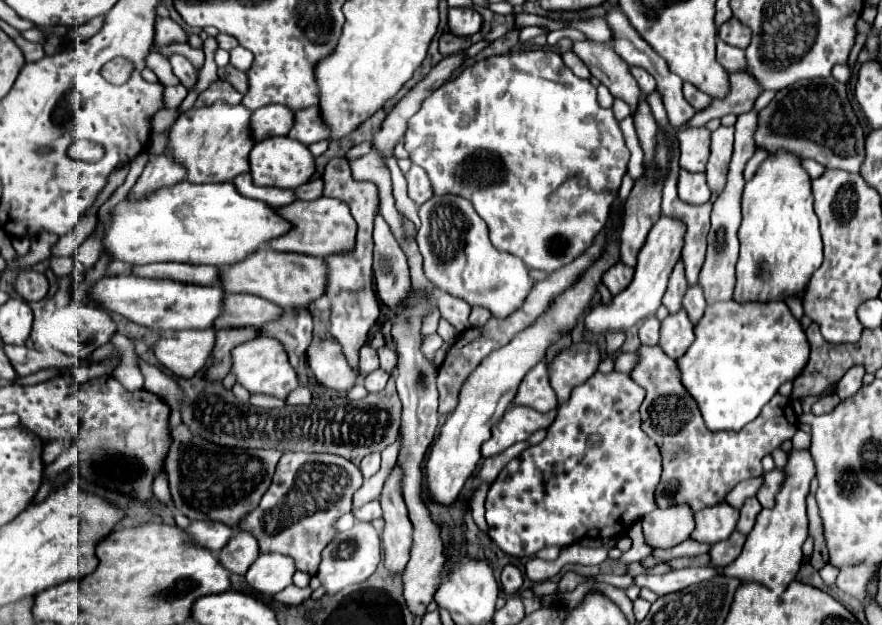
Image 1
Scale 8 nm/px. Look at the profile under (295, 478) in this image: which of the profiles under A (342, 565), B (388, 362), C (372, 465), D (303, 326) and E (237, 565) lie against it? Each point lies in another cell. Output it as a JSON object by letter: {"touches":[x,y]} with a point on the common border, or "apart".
{"A":{"touches":[322,551]},"B":"apart","C":{"touches":[360,472]},"D":"apart","E":{"touches":[252,536]}}

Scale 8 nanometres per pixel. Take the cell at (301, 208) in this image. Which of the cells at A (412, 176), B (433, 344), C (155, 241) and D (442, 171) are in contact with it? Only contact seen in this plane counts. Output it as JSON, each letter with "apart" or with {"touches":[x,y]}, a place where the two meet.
{"A":"apart","B":"apart","C":{"touches":[288,231]},"D":"apart"}

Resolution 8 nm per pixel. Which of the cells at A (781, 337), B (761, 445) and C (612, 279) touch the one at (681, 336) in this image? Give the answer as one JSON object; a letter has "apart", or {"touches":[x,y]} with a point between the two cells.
{"A":{"touches":[691,344]},"B":{"touches":[665,352]},"C":"apart"}

